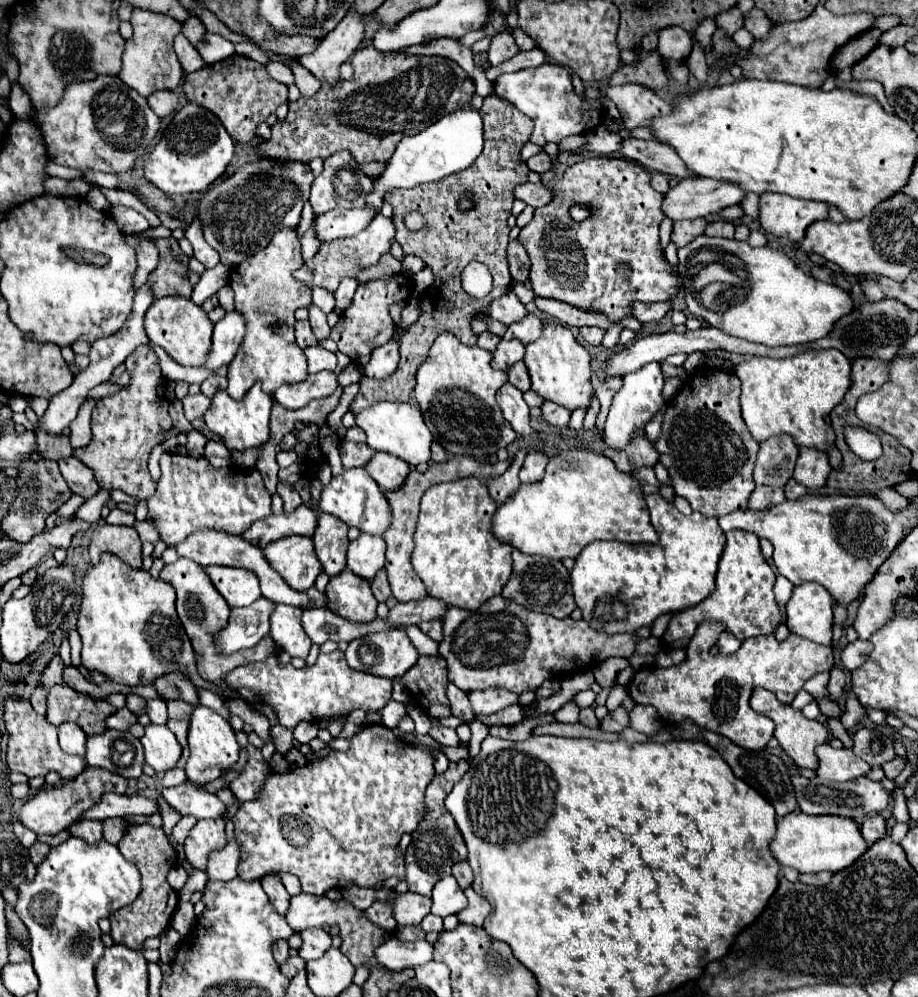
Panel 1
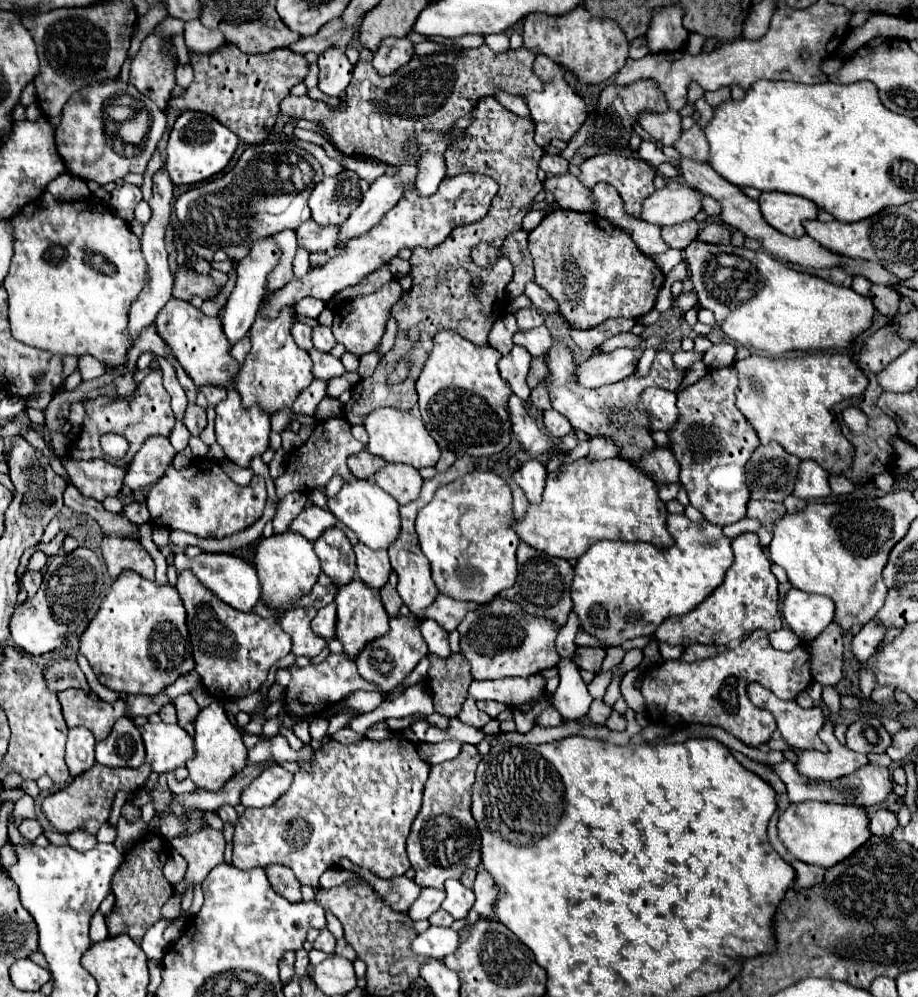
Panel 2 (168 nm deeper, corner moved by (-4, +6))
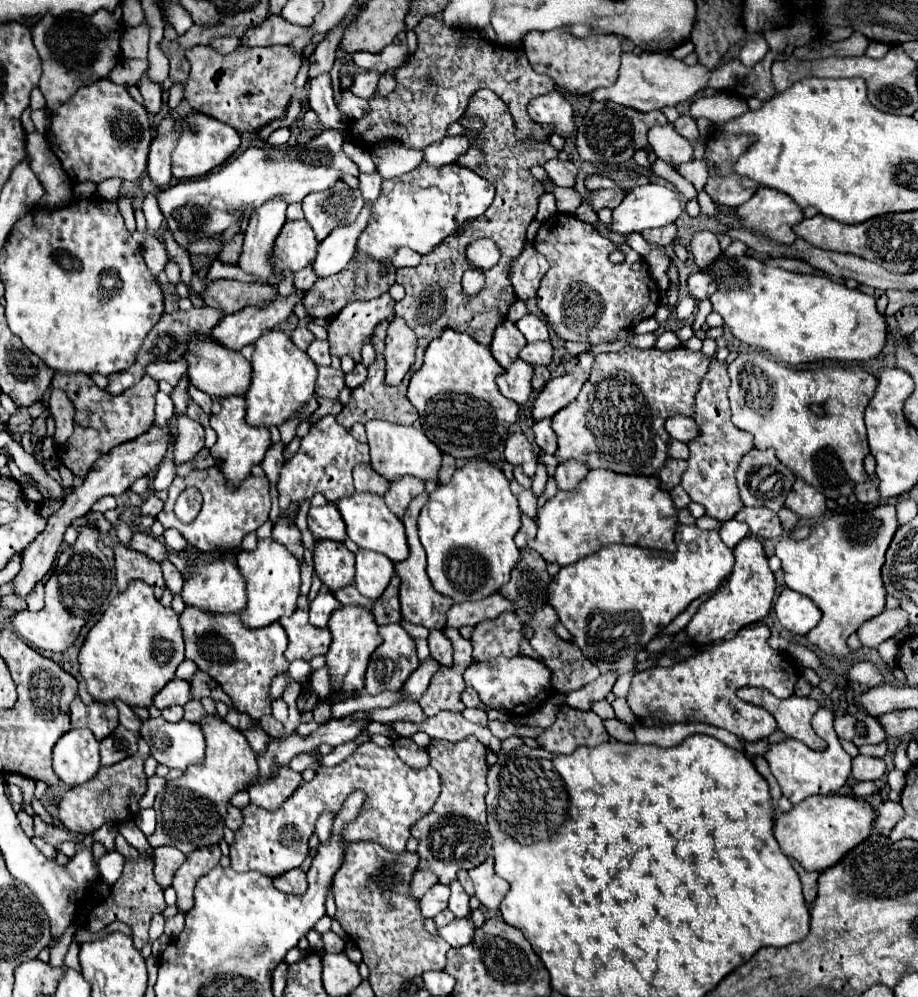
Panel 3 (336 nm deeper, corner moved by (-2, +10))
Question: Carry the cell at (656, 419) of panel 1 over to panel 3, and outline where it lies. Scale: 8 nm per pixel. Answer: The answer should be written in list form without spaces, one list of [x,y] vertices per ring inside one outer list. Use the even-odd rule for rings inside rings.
[[[670,440],[668,442],[668,456],[670,458],[684,458],[688,456],[688,446],[684,442],[676,442],[676,440]]]

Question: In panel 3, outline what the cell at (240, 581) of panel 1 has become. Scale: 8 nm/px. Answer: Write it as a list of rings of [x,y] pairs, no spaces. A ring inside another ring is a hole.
[[[198,556],[190,560],[188,578],[184,580],[182,598],[186,604],[194,604],[198,608],[206,608],[208,612],[242,612],[248,604],[246,580],[238,566],[228,558],[204,558]]]

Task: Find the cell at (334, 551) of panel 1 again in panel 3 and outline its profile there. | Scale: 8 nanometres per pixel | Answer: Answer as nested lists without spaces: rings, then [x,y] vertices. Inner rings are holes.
[[[316,540],[314,566],[322,584],[332,592],[354,582],[354,554],[342,542]]]

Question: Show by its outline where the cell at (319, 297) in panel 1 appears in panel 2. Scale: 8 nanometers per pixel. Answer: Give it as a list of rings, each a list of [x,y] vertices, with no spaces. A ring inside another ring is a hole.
[[[304,298],[294,306],[298,316],[308,316],[308,318],[318,318],[318,314],[324,310],[324,302],[316,298]]]

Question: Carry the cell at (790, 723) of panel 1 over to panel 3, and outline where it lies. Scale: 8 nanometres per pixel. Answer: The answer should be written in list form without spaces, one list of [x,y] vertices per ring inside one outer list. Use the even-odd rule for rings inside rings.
[[[740,688],[740,690],[738,690],[738,696],[740,696],[742,700],[746,700],[746,702],[750,702],[750,704],[756,704],[756,706],[766,708],[766,710],[776,718],[778,728],[780,728],[788,738],[800,740],[800,742],[804,742],[804,744],[806,744],[808,748],[812,748],[812,750],[824,750],[824,748],[826,748],[826,742],[824,742],[820,736],[814,734],[812,724],[810,724],[814,712],[820,710],[820,702],[818,702],[818,700],[802,698],[802,696],[790,696],[790,698],[786,698],[786,700],[780,700],[780,698],[772,696],[768,690],[762,690],[762,688]]]

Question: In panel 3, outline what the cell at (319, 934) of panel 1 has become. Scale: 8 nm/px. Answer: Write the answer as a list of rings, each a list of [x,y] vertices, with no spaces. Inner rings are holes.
[[[332,930],[322,934],[322,942],[324,942],[324,952],[342,952],[344,950],[344,940],[340,936],[336,936]]]

